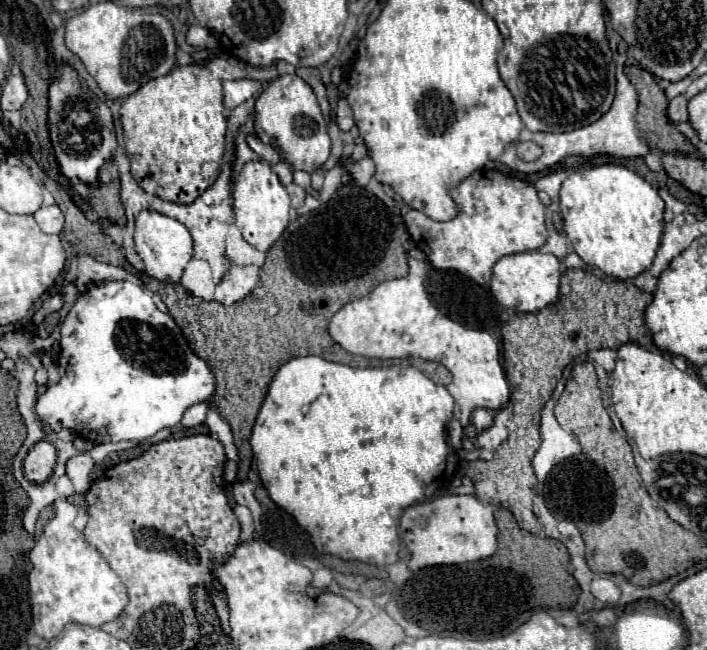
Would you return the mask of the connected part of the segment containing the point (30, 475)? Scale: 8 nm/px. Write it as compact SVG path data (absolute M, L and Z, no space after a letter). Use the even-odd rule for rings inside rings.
M48 441L36 443L24 459L24 475L34 483L42 483L52 475L56 464L56 449Z

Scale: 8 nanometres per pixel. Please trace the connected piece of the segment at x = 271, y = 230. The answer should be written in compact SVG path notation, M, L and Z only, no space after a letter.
M262 161L246 163L232 191L232 199L234 199L232 207L234 207L236 227L240 229L242 237L258 251L268 251L284 233L290 221L290 197L284 185L278 181L278 175L272 171L268 163Z

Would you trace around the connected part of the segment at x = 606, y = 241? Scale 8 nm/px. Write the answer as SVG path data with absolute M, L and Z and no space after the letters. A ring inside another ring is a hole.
M604 163L572 173L560 189L560 215L564 219L564 233L584 263L622 281L650 269L662 237L664 201L658 191L634 171L626 169L624 165Z

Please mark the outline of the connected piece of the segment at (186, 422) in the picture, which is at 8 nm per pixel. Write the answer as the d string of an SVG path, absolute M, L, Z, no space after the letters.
M196 403L196 405L188 407L188 411L186 411L184 417L182 417L182 425L184 425L184 427L194 427L194 425L204 423L206 411L208 411L208 405L206 405L206 403Z

